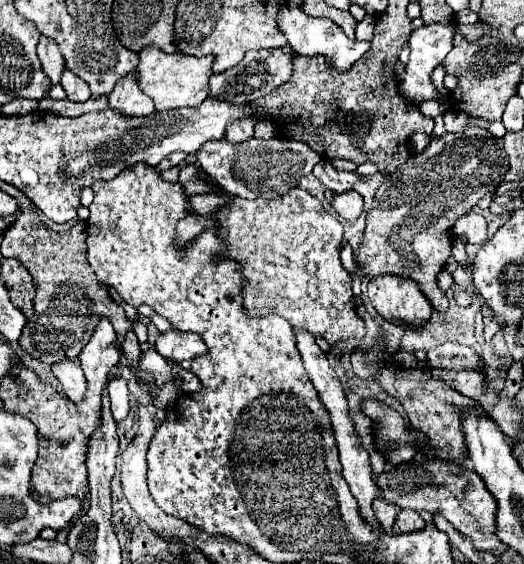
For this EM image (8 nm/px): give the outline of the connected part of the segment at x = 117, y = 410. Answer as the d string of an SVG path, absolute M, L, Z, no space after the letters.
M122 377L112 379L108 385L110 391L110 403L112 403L112 415L116 419L116 423L120 423L128 411L130 411L130 399L128 399L128 385Z

